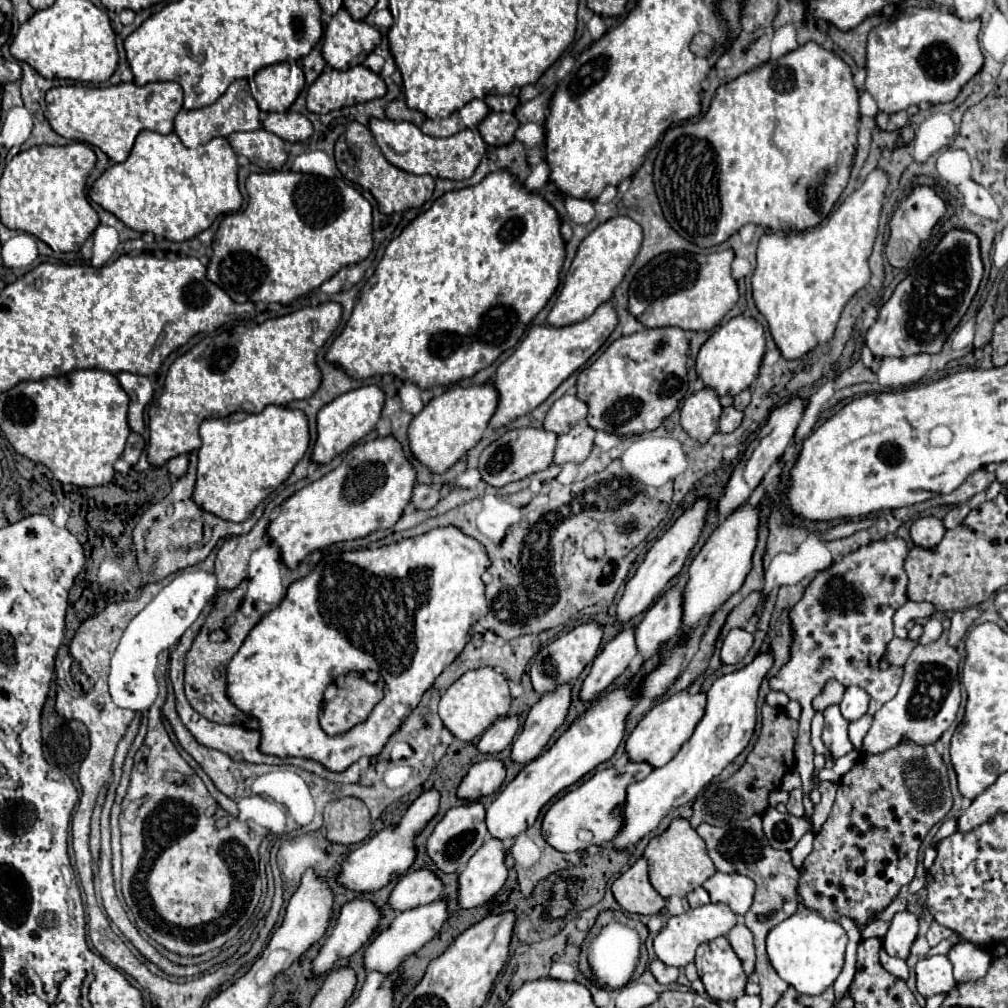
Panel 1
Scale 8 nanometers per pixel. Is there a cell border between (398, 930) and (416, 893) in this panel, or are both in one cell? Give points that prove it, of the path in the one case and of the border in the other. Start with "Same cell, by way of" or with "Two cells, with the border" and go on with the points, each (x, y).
Two cells, with the border (398, 912), (416, 909), (417, 907), (422, 907), (423, 905), (429, 905), (429, 903), (433, 903), (433, 901), (436, 901), (437, 899), (441, 898)

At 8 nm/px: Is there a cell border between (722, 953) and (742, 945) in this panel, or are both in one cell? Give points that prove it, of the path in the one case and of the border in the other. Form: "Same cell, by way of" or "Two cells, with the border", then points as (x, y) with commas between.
Two cells, with the border (726, 936), (733, 951), (741, 960), (745, 973), (750, 978)

